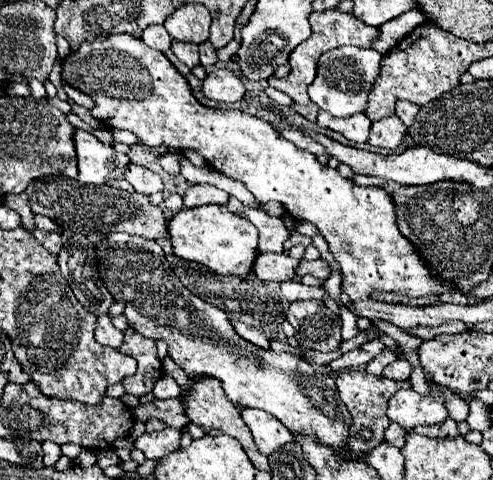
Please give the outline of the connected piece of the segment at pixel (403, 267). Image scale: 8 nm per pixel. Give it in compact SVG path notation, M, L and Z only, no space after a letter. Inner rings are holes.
M110 34L96 38L94 42L84 42L78 52L72 52L62 64L62 80L74 88L84 90L96 100L92 116L110 128L130 130L150 148L194 148L212 168L218 172L240 180L258 202L280 202L288 214L296 220L312 222L318 232L326 238L332 256L342 268L342 290L350 300L366 300L372 290L400 292L408 298L420 298L428 294L442 294L452 290L450 284L436 284L432 272L416 256L416 248L400 236L396 228L396 206L392 198L382 188L358 186L348 178L342 178L334 168L322 166L314 154L296 148L292 142L282 138L268 122L244 114L240 110L212 110L202 106L190 92L184 76L170 64L170 60L152 48L148 48L140 38L128 34Z

